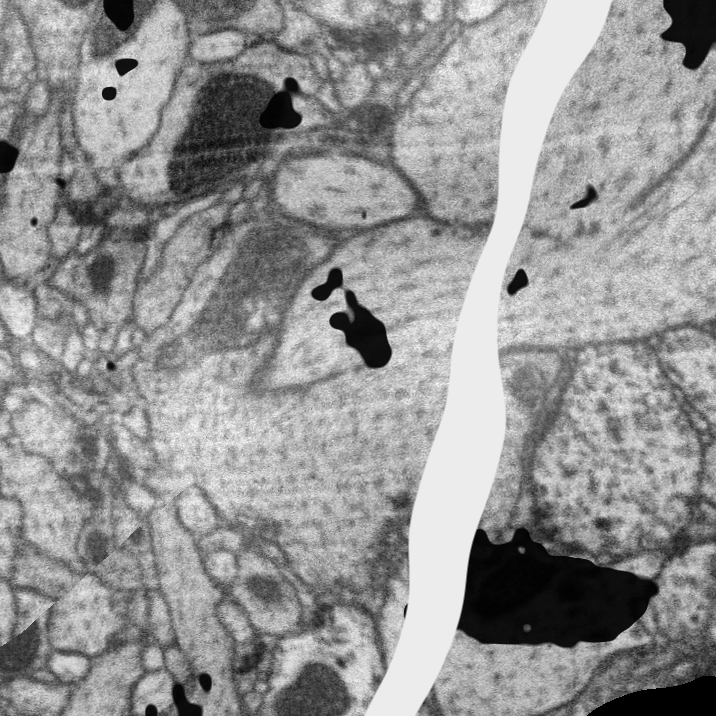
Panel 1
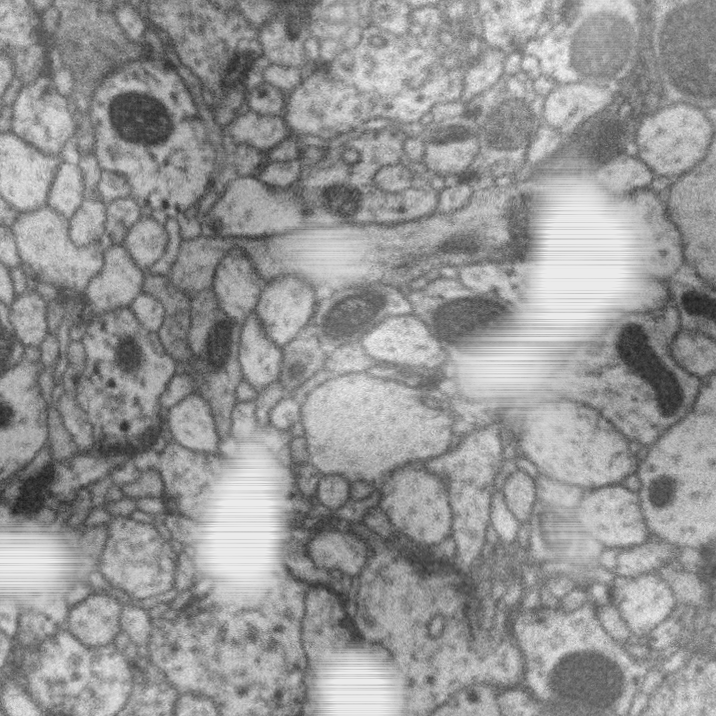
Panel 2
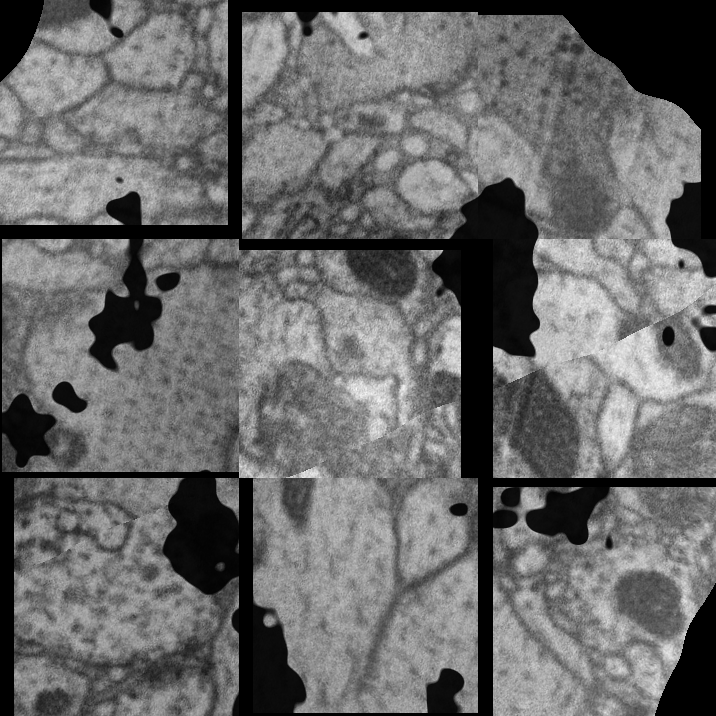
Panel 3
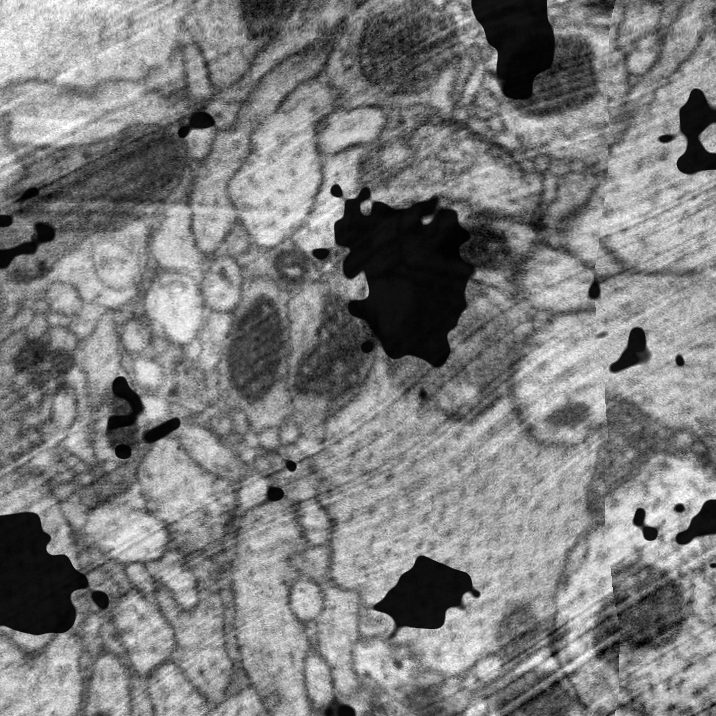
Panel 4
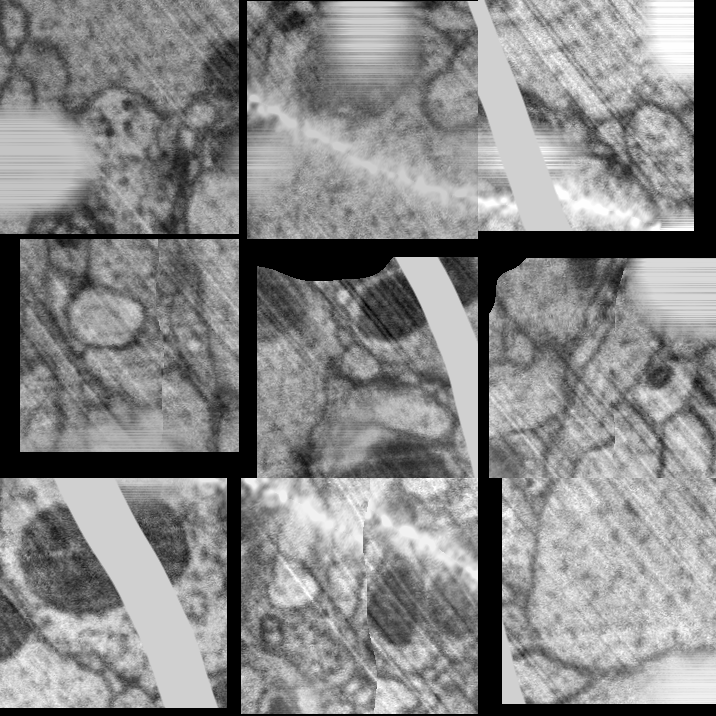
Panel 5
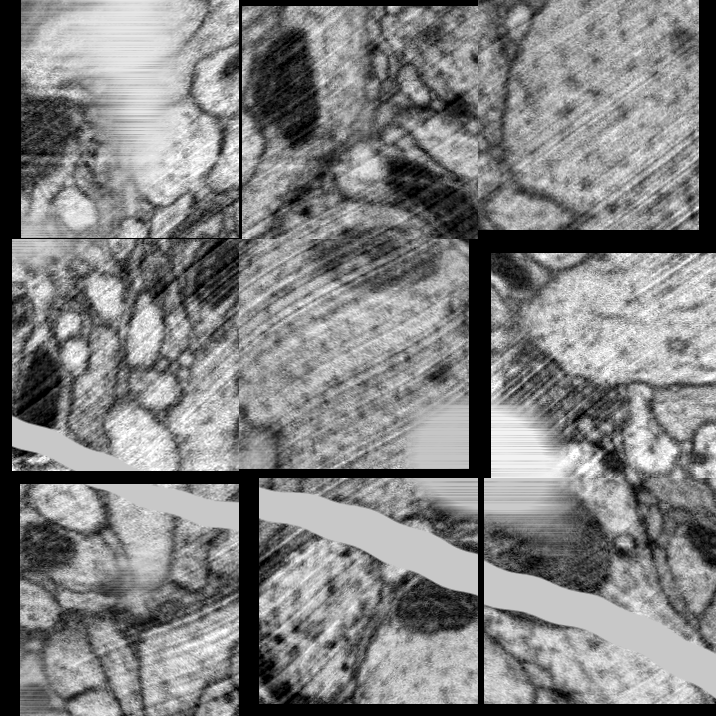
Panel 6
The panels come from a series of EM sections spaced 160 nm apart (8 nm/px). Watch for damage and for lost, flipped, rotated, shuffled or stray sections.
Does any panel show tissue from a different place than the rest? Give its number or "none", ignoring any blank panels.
2

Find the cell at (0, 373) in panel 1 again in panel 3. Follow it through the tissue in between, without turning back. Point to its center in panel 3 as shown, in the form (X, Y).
(342, 160)

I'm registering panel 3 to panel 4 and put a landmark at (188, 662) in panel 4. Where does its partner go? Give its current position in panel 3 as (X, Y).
(88, 105)

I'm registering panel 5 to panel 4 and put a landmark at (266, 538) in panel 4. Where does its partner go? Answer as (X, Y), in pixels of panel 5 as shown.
(217, 274)

